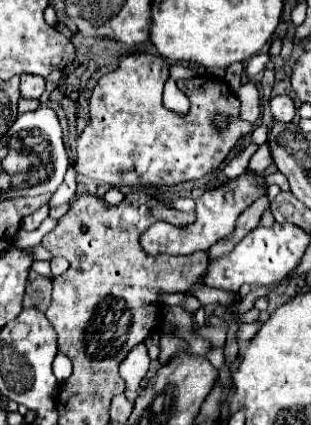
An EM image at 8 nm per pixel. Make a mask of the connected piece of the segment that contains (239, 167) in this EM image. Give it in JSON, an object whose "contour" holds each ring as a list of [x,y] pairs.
{"contour":[[[249,144],[237,158],[233,158],[225,170],[219,174],[219,180],[227,180],[227,178],[237,178],[239,174],[245,174],[247,172],[247,164],[249,164],[249,158],[255,154],[259,146],[257,144]]]}

